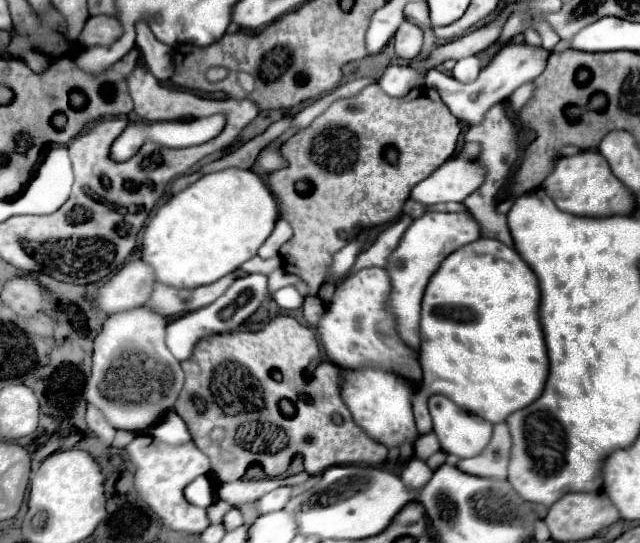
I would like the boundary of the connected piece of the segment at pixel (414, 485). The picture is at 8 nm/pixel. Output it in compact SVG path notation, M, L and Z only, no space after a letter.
M412 457L412 459L404 465L400 477L402 477L402 481L404 481L404 485L406 485L408 489L420 491L422 487L426 487L426 483L432 479L432 475L434 475L434 471L432 471L424 461Z

